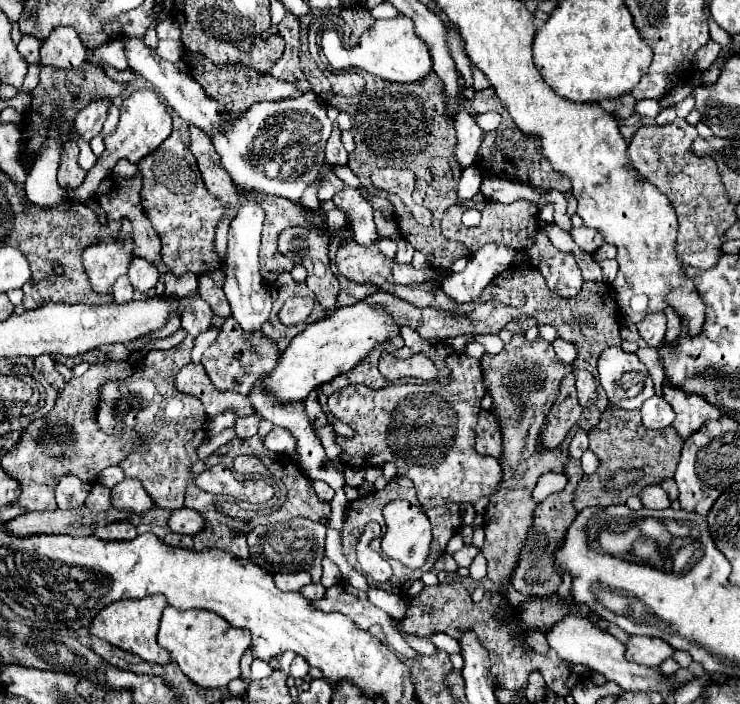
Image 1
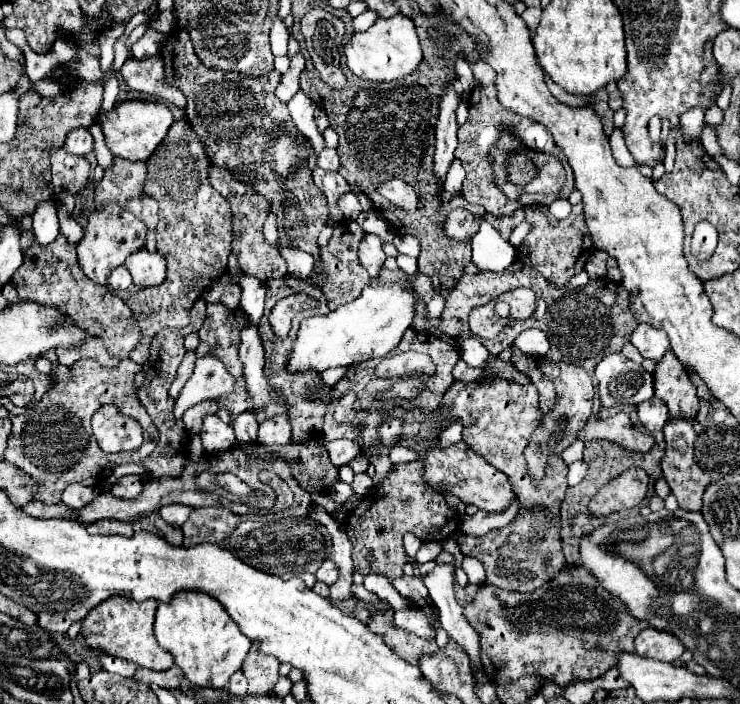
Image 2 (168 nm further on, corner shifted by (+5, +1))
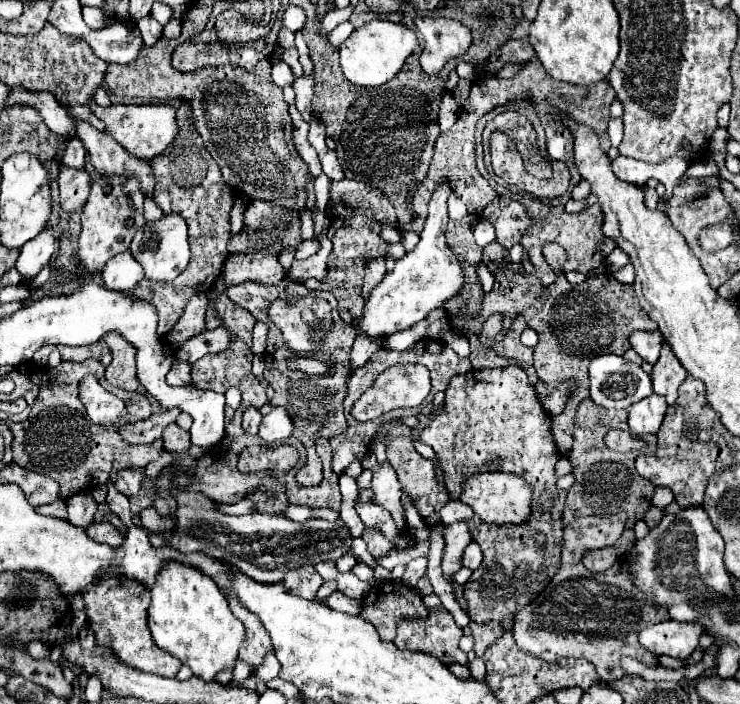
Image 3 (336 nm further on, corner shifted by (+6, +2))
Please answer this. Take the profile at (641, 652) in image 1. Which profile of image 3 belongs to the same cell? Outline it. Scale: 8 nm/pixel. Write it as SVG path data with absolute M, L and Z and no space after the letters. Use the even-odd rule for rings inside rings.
M666 619L644 629L640 633L640 645L656 655L670 655L686 661L698 647L698 639L702 633L704 627L700 623L680 623L674 619Z

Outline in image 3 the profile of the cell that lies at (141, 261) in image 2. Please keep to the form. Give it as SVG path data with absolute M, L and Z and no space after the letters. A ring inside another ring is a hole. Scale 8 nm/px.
M164 215L158 221L148 221L138 233L134 233L134 239L130 243L132 257L144 267L146 279L152 281L174 281L190 261L190 247L188 247L188 227L186 221L178 215Z

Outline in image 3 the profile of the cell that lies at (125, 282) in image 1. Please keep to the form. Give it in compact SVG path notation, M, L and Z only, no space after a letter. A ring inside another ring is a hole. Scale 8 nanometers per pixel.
M130 251L118 253L118 257L112 257L106 263L106 269L102 269L102 281L104 287L114 291L132 291L136 283L144 279L142 265L132 257Z

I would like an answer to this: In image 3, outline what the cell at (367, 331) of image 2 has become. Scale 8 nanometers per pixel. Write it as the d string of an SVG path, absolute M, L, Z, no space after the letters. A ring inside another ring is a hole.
M440 183L430 199L430 215L426 219L424 231L420 233L420 243L412 253L406 253L402 259L398 259L396 267L382 279L378 287L374 287L370 299L366 301L364 315L354 321L356 329L362 327L370 337L392 335L422 321L430 311L444 307L446 301L460 293L460 289L464 287L464 267L444 239L448 225L448 195L450 187L446 183Z

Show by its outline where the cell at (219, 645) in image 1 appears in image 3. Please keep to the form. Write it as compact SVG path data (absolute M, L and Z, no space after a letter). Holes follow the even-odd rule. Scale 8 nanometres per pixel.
M170 561L170 565L158 573L158 581L154 589L150 589L150 595L148 627L162 651L178 657L204 681L212 681L218 671L236 663L240 643L244 641L244 625L234 617L212 577L206 577L192 565Z

